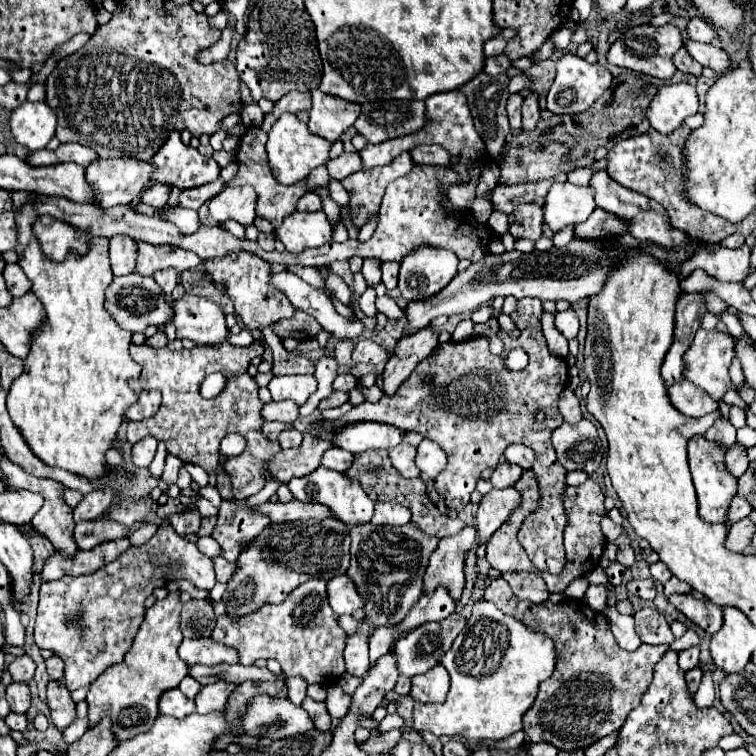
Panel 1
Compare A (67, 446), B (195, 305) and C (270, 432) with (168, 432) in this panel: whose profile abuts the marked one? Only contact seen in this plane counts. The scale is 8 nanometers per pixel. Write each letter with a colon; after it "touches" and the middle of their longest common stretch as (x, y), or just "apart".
A: touches (133, 358)
B: touches (211, 345)
C: touches (264, 435)

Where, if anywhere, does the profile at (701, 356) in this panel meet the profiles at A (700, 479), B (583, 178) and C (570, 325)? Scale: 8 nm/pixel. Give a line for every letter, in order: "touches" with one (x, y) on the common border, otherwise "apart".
A: apart
B: apart
C: apart

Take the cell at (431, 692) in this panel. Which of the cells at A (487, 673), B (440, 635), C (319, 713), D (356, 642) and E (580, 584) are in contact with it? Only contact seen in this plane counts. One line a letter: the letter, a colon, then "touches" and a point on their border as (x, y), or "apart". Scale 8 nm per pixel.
A: touches (446, 693)
B: touches (426, 671)
C: apart
D: apart
E: apart

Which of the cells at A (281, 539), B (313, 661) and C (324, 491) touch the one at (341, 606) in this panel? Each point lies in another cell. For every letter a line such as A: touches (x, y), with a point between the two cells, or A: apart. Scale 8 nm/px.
A: touches (337, 576)
B: touches (327, 600)
C: apart

